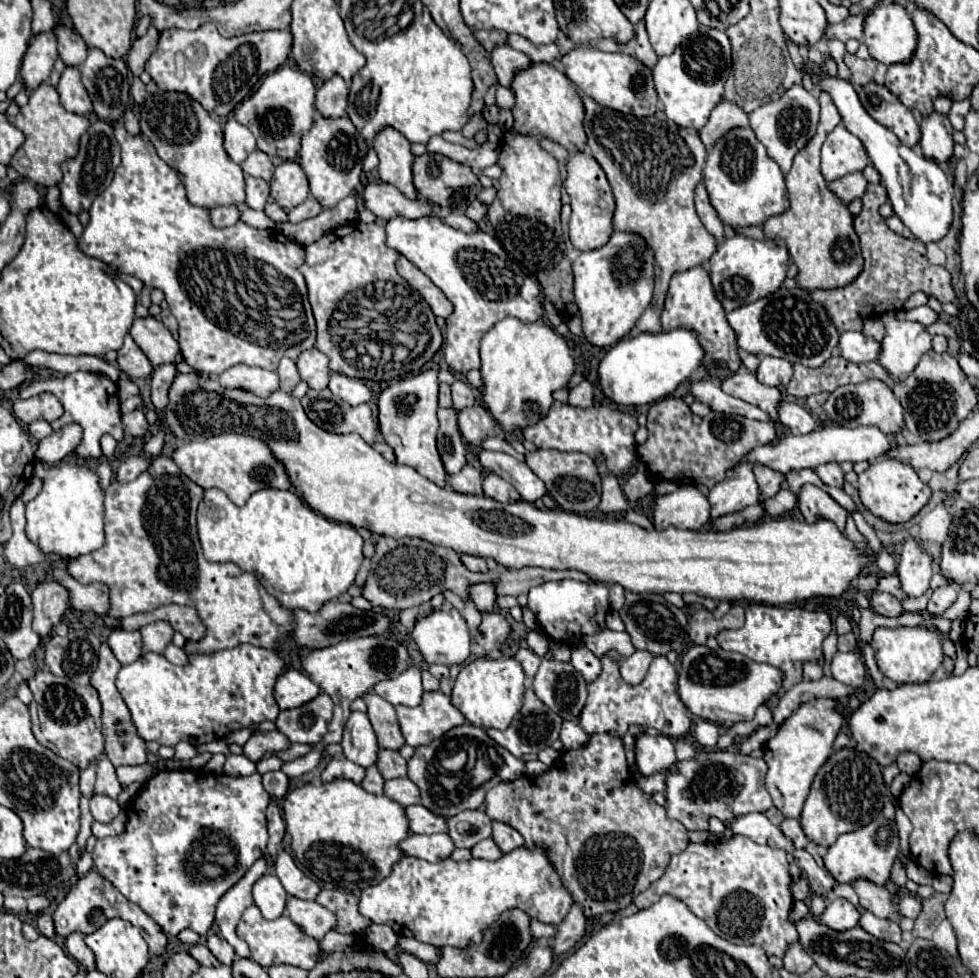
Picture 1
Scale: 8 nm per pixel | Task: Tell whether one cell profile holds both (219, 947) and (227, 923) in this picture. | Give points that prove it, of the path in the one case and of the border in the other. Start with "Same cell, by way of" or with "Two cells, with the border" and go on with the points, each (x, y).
Two cells, with the border (219, 933), (220, 936), (223, 936), (233, 946), (233, 949), (235, 949), (237, 957)

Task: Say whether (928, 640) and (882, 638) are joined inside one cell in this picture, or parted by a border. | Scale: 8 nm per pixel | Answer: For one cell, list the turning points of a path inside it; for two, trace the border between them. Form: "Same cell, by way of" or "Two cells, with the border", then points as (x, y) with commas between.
Same cell, by way of (905, 639)

